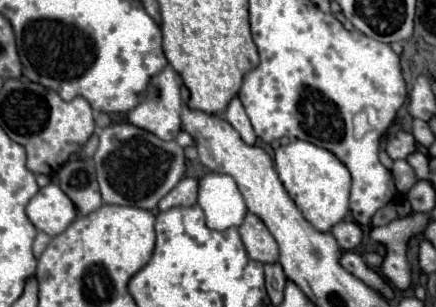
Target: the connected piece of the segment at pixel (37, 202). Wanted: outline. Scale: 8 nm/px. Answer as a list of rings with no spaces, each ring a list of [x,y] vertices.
[[[49,183],[27,203],[27,217],[37,231],[55,237],[67,229],[67,225],[77,217],[77,211],[59,185]]]

